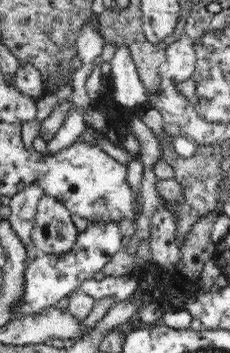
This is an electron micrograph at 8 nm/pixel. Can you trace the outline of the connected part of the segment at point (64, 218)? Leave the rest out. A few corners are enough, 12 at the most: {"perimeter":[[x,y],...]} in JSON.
{"perimeter":[[43,195],[32,243],[44,254],[71,250],[78,231],[62,202]]}

